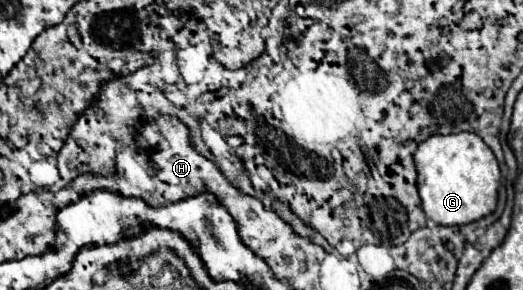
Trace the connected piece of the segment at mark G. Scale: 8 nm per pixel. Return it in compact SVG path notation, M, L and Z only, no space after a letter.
M475 132L429 136L415 152L415 166L421 207L435 224L469 224L495 210L501 178L499 164L491 148Z

